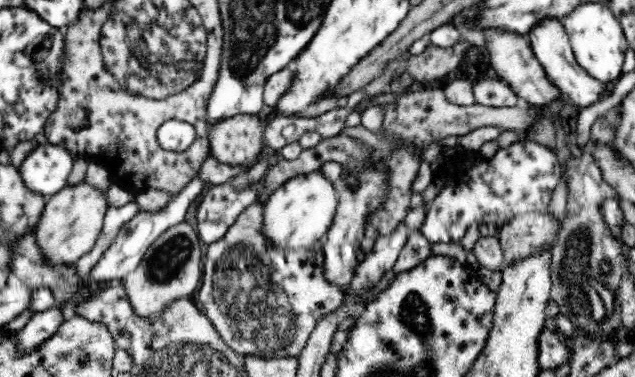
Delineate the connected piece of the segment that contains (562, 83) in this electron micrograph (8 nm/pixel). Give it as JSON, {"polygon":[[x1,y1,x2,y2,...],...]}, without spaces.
{"polygon":[[553,16,543,18,529,30,527,38,535,57,543,66,544,72,553,82,553,85,557,86,565,97,568,97,567,99,571,99,581,108,588,108,605,96,607,85,591,77,587,70,583,69,575,59,567,32,561,24,561,19]]}

